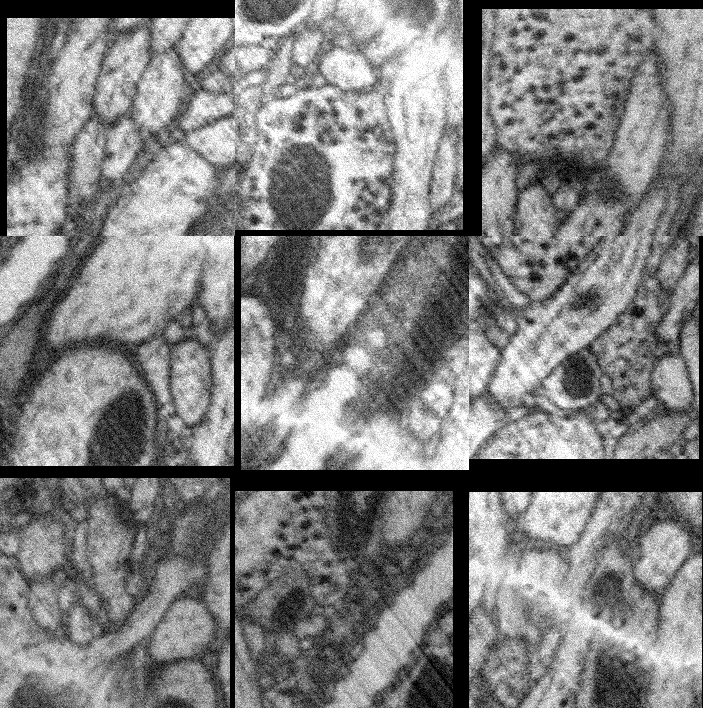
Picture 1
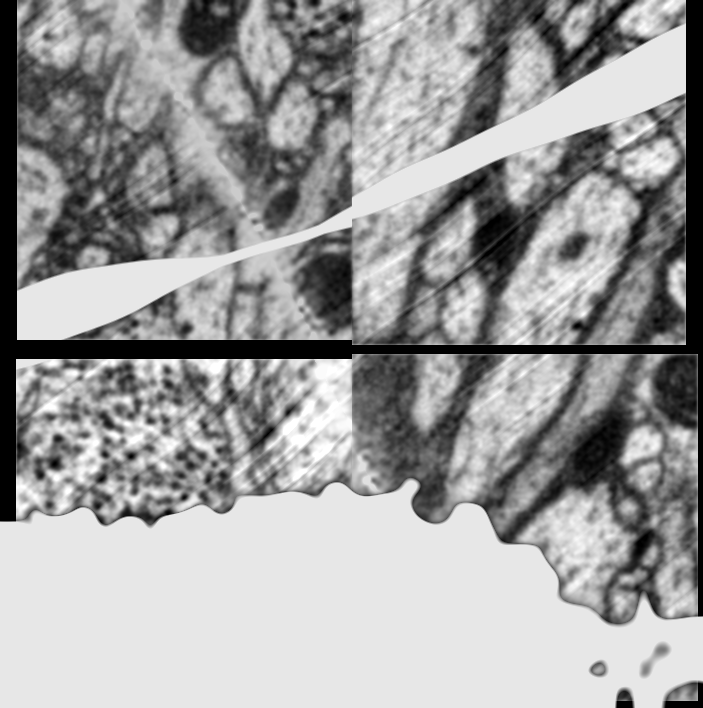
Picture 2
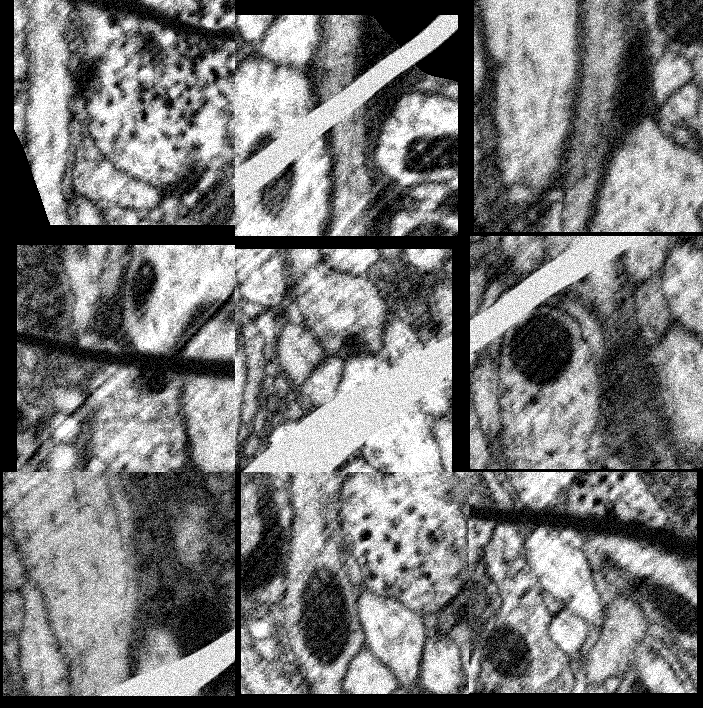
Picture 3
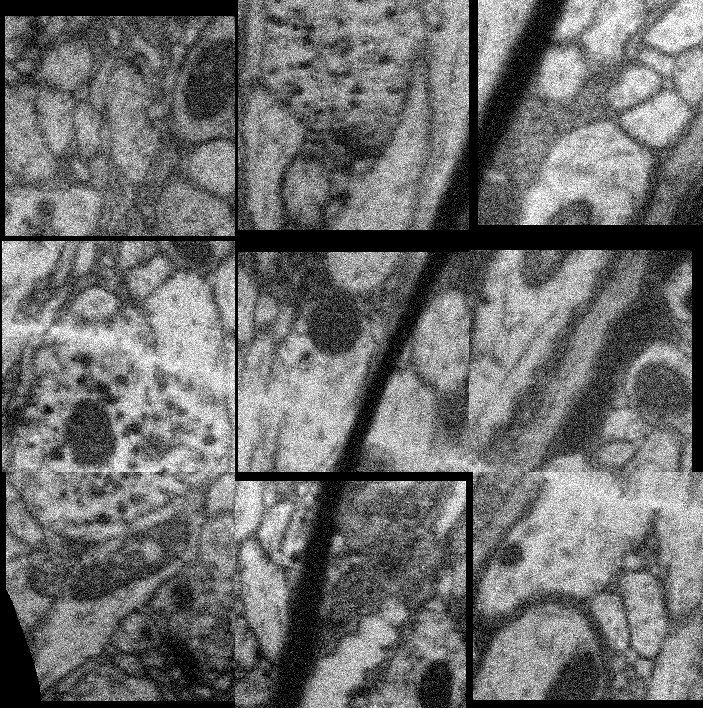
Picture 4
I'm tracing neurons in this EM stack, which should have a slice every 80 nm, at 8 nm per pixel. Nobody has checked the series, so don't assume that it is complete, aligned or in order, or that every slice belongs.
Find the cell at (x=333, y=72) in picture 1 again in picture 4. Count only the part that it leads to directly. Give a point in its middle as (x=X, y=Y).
(x=93, y=303)

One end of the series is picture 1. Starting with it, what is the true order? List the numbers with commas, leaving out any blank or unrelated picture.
1, 4, 3, 2

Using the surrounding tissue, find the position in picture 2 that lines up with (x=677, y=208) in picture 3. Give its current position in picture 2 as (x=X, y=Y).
(x=599, y=561)

